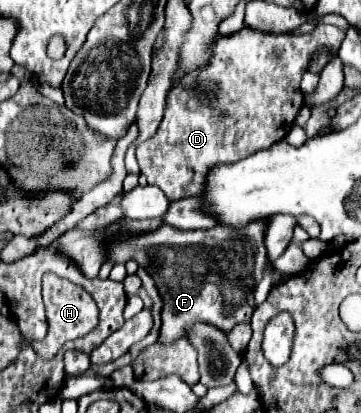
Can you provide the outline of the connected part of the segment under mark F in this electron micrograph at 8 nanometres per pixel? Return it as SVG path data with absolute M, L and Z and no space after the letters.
M265 219L249 223L237 231L225 227L177 231L169 225L131 235L111 235L103 243L103 251L109 263L137 261L153 277L159 295L163 299L161 331L157 343L171 345L187 335L187 327L195 323L209 323L225 333L235 323L249 323L255 311L255 287L263 277L263 265L267 263L267 251L261 243Z

